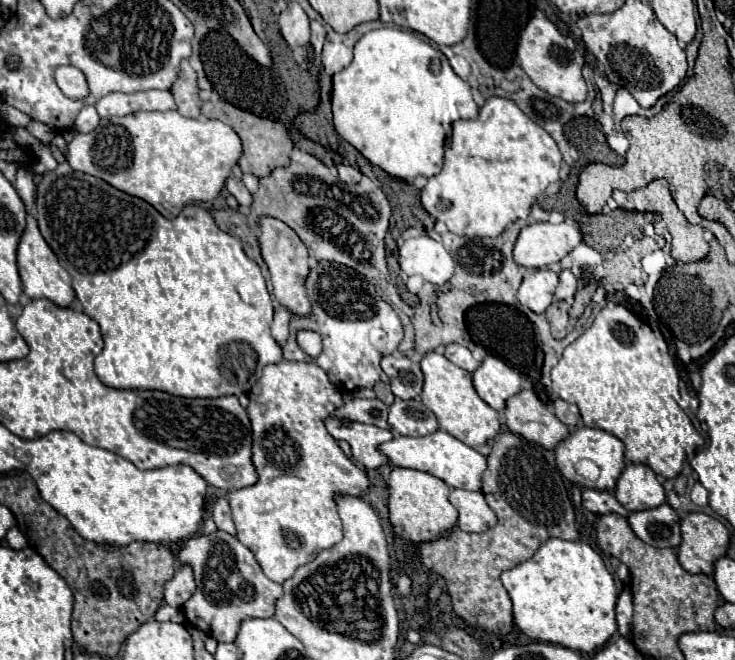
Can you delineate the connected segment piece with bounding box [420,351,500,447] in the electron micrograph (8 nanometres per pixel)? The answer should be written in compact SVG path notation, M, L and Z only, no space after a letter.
M436 351L426 353L420 365L424 373L424 389L420 397L422 403L436 415L440 429L470 447L478 447L492 441L500 429L498 413L478 397L472 385L472 375Z

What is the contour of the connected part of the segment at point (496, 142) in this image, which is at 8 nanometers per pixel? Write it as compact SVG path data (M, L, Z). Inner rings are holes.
M488 97L486 103L484 103L484 107L480 109L480 115L478 115L476 119L470 119L470 121L458 119L458 121L454 121L452 143L450 143L450 147L446 149L444 167L442 167L442 171L440 171L438 175L430 177L428 183L426 183L426 187L422 189L422 205L424 205L424 209L426 209L434 219L444 221L446 227L448 227L452 233L456 233L456 235L492 235L492 237L498 237L508 223L512 223L512 221L516 221L516 219L526 219L526 217L528 217L530 207L532 207L532 203L536 201L536 197L542 195L548 185L552 185L552 183L556 183L556 181L560 179L560 165L562 165L562 155L560 155L560 151L558 151L556 141L554 141L538 123L534 123L514 101L504 99L504 97Z

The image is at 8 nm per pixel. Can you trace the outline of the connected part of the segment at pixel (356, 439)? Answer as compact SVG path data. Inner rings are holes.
M334 417L324 419L326 431L334 439L346 439L352 447L352 457L364 465L366 469L380 469L388 463L388 457L380 453L380 445L390 441L394 435L386 429L380 429L376 425L364 425L364 423L342 423Z

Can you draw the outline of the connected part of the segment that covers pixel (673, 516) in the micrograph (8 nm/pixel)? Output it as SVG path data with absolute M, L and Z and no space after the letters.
M668 503L656 509L630 513L628 523L632 531L652 547L678 547L682 541L680 517Z

